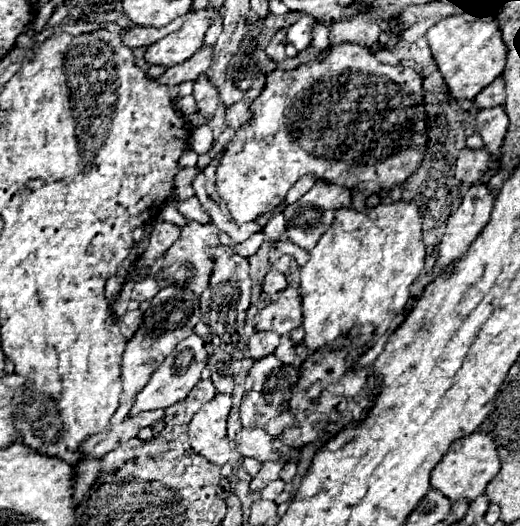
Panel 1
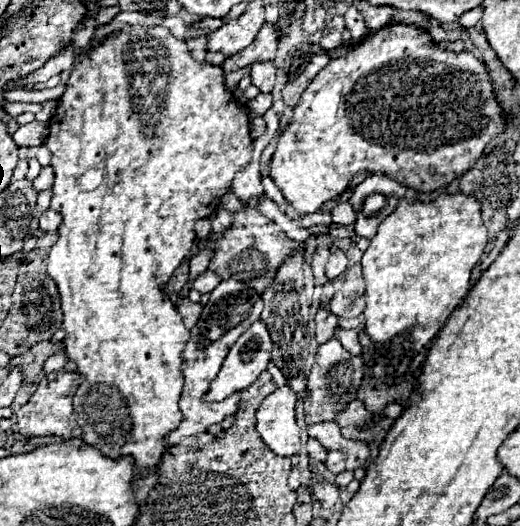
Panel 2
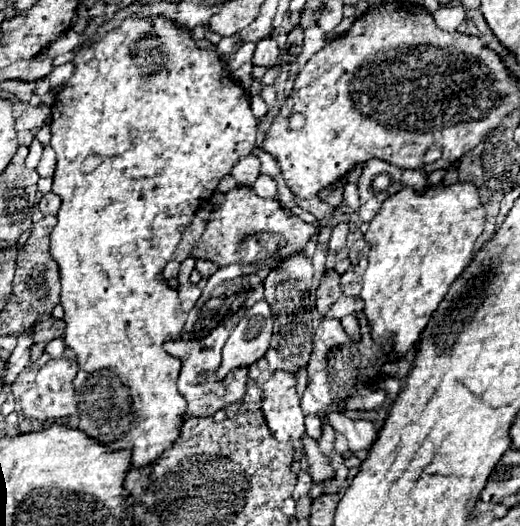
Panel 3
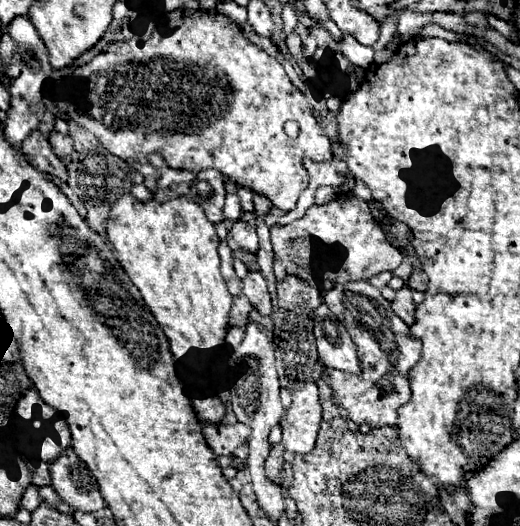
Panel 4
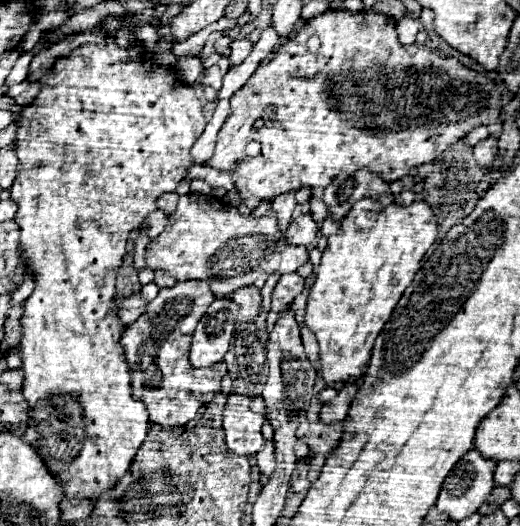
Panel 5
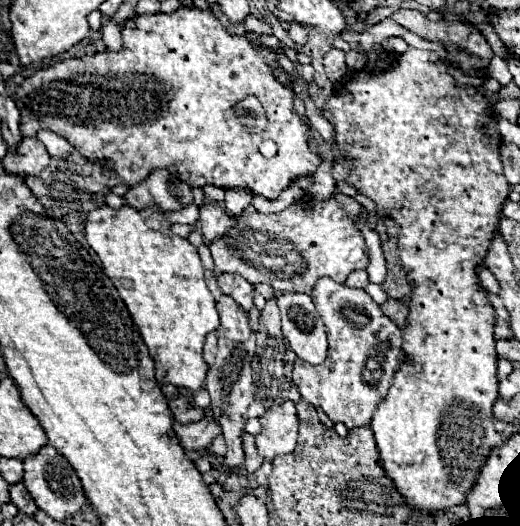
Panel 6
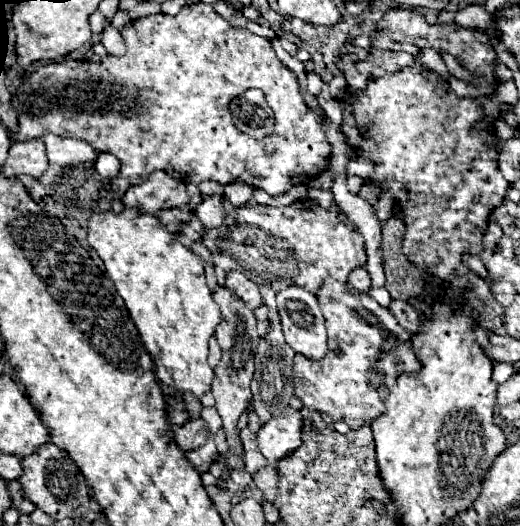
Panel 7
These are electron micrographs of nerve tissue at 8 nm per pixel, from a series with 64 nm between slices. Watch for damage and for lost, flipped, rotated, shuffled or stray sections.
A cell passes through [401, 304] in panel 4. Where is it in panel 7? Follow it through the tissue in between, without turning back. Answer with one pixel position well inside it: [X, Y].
[408, 318]

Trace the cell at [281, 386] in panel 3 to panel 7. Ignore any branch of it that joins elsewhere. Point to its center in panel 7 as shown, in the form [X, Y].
[282, 434]

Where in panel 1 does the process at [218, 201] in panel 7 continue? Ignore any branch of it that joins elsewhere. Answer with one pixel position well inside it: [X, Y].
[275, 282]

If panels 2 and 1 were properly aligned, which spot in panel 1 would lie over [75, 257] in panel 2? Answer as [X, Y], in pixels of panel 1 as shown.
[12, 261]

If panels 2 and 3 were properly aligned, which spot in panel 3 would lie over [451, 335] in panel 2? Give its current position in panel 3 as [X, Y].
[453, 317]

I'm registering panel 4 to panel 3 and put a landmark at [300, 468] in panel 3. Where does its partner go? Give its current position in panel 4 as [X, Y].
[285, 476]

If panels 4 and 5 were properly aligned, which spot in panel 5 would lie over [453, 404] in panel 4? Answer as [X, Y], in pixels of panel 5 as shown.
[90, 401]

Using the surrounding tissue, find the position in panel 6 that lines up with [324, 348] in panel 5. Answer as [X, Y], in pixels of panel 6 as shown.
[195, 348]

